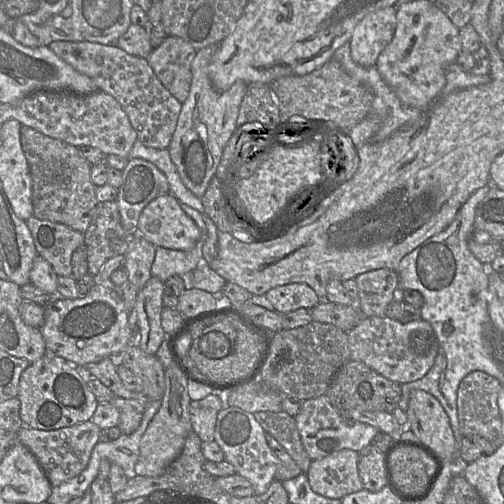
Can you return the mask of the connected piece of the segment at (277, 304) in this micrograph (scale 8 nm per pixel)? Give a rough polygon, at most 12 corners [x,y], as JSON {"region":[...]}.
{"region":[[305,283],[270,289],[266,298],[279,313],[320,303]]}

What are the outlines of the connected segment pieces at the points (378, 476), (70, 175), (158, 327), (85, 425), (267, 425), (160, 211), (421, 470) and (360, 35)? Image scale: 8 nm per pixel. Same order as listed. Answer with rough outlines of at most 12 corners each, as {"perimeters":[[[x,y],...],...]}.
{"perimeters":[[[369,444],[358,454],[358,473],[370,492],[385,487],[383,453]],[[22,125],[33,216],[84,233],[98,203],[78,147]],[[152,276],[139,290],[140,333],[131,344],[156,355],[166,339],[161,324],[165,288]],[[92,420],[56,430],[22,427],[54,487],[87,468],[102,429]],[[257,412],[255,420],[307,474],[295,418],[286,412]],[[171,193],[142,210],[154,246],[191,250],[203,235]],[[401,446],[389,457],[393,483],[420,494],[429,476],[420,449]],[[396,7],[366,15],[349,42],[355,63],[376,65],[393,38]]]}

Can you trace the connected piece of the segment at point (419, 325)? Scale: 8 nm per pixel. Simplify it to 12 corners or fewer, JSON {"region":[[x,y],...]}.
{"region":[[362,317],[350,360],[405,384],[433,366],[438,340],[422,318]]}

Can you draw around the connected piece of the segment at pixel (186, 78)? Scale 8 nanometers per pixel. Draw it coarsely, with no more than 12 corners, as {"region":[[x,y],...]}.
{"region":[[169,35],[147,58],[182,104],[197,51]]}

